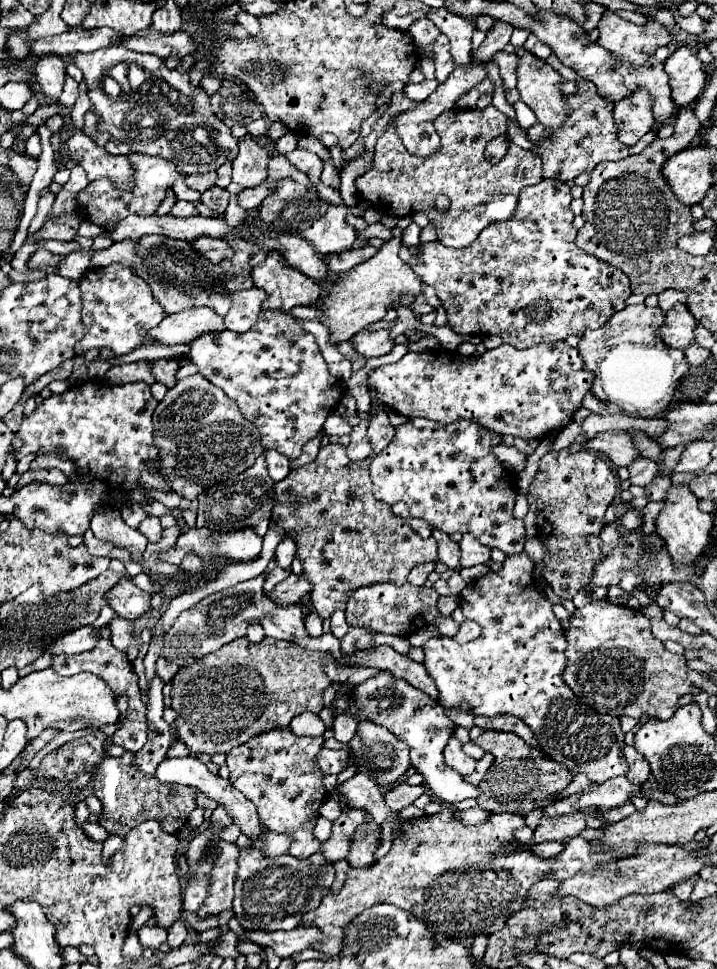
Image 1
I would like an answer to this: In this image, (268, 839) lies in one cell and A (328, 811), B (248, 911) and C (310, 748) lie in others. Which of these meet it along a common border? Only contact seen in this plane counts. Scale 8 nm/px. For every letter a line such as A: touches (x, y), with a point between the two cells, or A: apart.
A: apart
B: touches (265, 856)
C: touches (284, 834)

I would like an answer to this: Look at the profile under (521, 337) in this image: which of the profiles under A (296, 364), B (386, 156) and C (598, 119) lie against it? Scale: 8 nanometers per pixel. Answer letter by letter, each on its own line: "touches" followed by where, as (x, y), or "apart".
A: apart
B: touches (491, 223)
C: touches (555, 179)

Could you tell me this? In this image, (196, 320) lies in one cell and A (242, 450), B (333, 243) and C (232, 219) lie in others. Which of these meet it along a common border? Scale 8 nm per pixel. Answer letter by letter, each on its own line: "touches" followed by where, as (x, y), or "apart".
A: apart
B: apart
C: apart

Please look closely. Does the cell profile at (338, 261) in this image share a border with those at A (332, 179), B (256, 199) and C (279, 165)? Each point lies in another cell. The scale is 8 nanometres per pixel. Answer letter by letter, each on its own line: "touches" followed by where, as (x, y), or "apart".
A: apart
B: apart
C: apart

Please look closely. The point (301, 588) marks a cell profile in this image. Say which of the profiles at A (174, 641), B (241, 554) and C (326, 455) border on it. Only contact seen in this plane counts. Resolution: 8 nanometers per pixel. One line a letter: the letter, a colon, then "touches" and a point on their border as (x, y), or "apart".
A: touches (276, 603)
B: apart
C: touches (308, 584)

